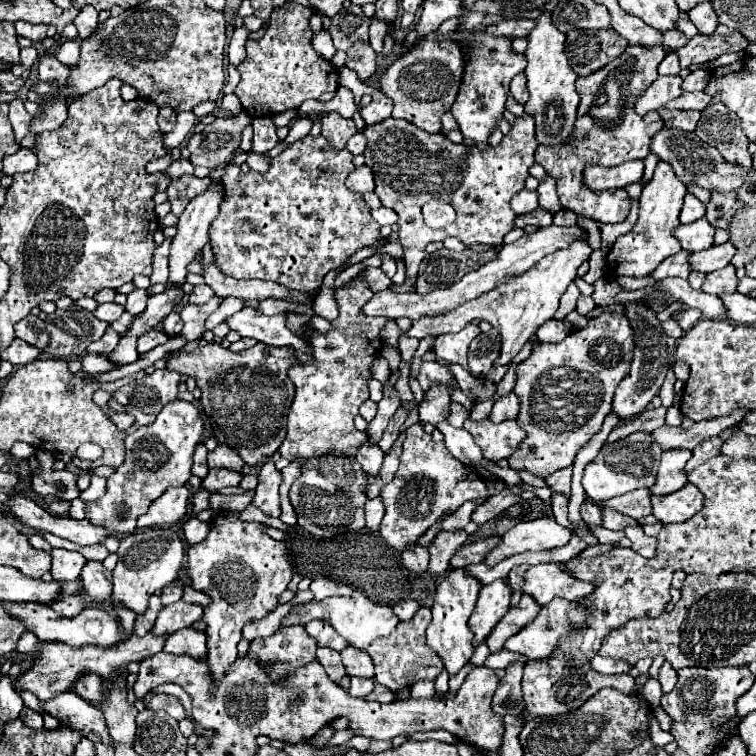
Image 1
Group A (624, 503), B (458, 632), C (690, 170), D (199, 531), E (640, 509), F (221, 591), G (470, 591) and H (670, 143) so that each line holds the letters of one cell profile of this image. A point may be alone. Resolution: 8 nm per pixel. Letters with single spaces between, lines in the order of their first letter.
A E
B G
C H
D
F

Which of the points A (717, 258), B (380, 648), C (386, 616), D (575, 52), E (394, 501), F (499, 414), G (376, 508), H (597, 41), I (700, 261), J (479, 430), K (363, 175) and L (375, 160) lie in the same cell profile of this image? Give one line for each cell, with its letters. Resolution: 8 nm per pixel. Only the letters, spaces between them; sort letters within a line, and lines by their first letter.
A I
B
C
D H
E
F
G
J
K
L

